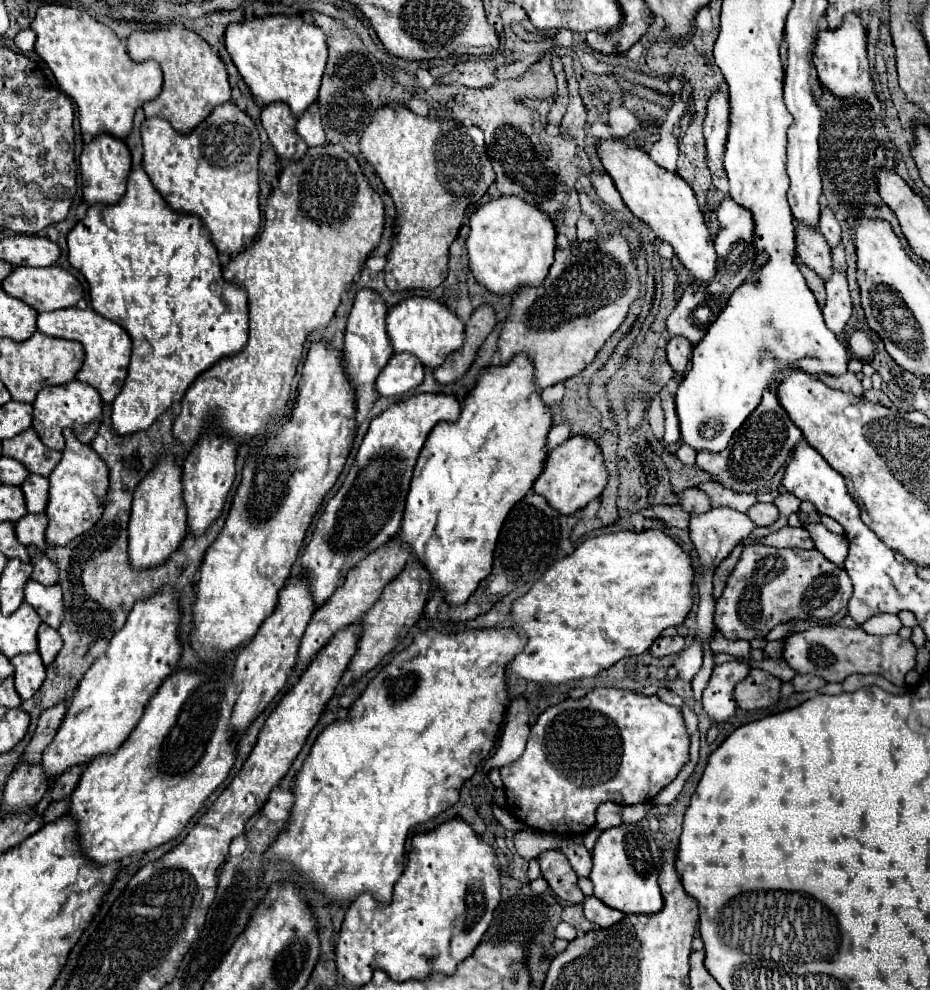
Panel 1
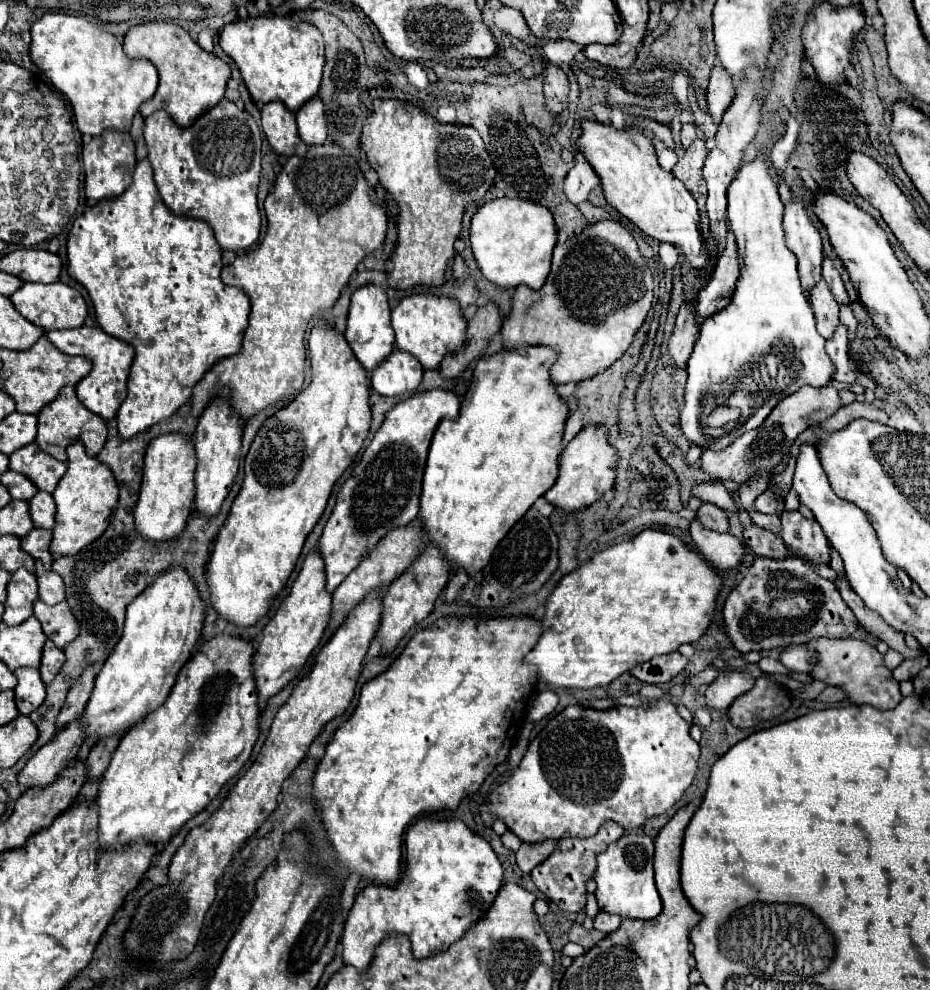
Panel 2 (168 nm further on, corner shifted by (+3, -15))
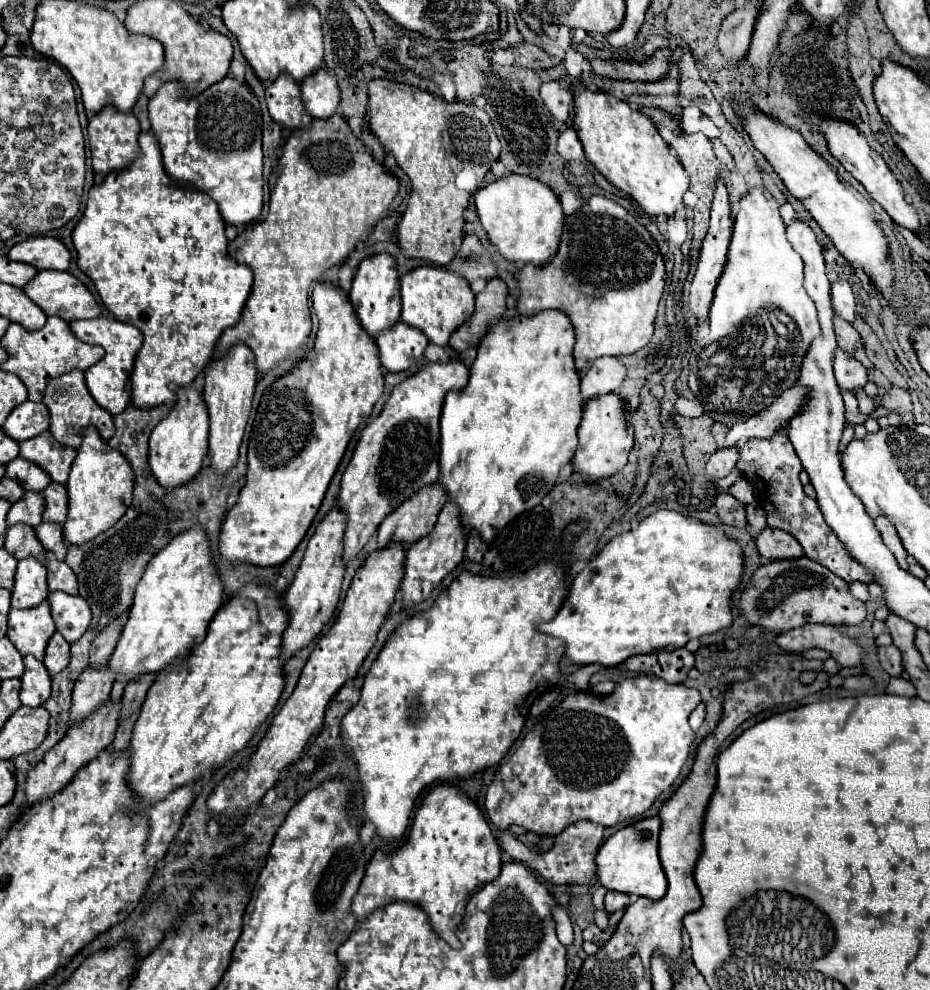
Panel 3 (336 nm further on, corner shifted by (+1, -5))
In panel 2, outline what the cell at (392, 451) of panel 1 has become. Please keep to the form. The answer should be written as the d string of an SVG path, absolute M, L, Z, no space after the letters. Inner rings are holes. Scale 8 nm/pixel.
M425 391L415 393L407 401L397 403L387 415L371 443L367 445L361 461L353 467L351 477L343 483L337 505L319 539L319 555L325 561L327 591L335 587L363 561L373 547L393 529L405 527L417 519L421 479L425 471L429 443L437 425L443 419L459 417L459 399L451 391Z

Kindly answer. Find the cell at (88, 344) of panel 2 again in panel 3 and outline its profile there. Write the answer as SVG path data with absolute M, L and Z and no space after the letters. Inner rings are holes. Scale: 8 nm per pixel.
M107 317L73 321L71 329L81 341L91 345L101 345L105 349L105 357L85 371L85 381L93 399L111 415L119 415L131 401L131 369L135 355L143 343L141 331L129 323L121 323L117 319L107 319Z

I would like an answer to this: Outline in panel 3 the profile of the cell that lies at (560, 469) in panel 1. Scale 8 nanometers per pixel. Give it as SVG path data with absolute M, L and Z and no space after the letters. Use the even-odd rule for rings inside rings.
M615 393L599 395L585 403L583 421L579 425L579 447L573 457L575 471L579 471L583 477L591 481L597 481L597 479L611 477L625 467L627 457L633 449L633 429L629 427L625 413L627 413L627 405Z

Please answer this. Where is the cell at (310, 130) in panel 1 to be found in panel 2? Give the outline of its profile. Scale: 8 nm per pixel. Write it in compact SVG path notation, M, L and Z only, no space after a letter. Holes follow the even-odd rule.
M313 97L313 101L307 101L297 111L297 127L299 127L299 137L307 147L323 145L327 137L327 125L323 117L323 103L319 97Z

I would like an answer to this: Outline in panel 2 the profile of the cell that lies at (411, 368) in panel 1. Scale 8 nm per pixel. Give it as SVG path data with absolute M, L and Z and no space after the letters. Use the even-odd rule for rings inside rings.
M397 349L391 351L389 359L385 359L385 363L381 363L381 367L377 367L377 371L373 371L371 375L373 389L381 397L399 397L415 393L421 379L421 363L413 355L401 353Z

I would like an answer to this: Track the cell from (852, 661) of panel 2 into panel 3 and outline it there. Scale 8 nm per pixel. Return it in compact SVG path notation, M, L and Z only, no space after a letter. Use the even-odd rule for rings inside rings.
M807 623L799 629L791 629L787 633L777 635L777 645L787 653L803 653L807 649L819 647L829 651L843 667L855 667L863 659L863 649L849 637L843 637L831 625Z

